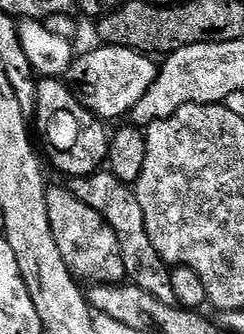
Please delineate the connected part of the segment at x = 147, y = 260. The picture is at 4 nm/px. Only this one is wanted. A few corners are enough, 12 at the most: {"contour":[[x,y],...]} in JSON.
{"contour":[[107,172],[70,189],[114,228],[127,281],[176,305],[135,189]]}

